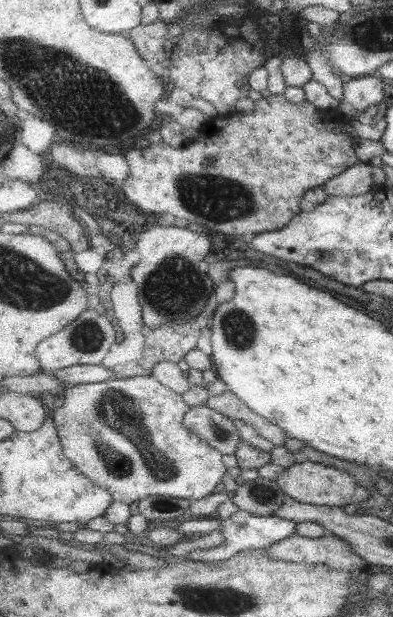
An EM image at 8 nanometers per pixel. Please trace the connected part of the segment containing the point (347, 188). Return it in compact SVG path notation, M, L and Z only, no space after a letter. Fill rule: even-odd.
M367 162L353 165L323 186L331 196L359 196L373 190L373 170Z

